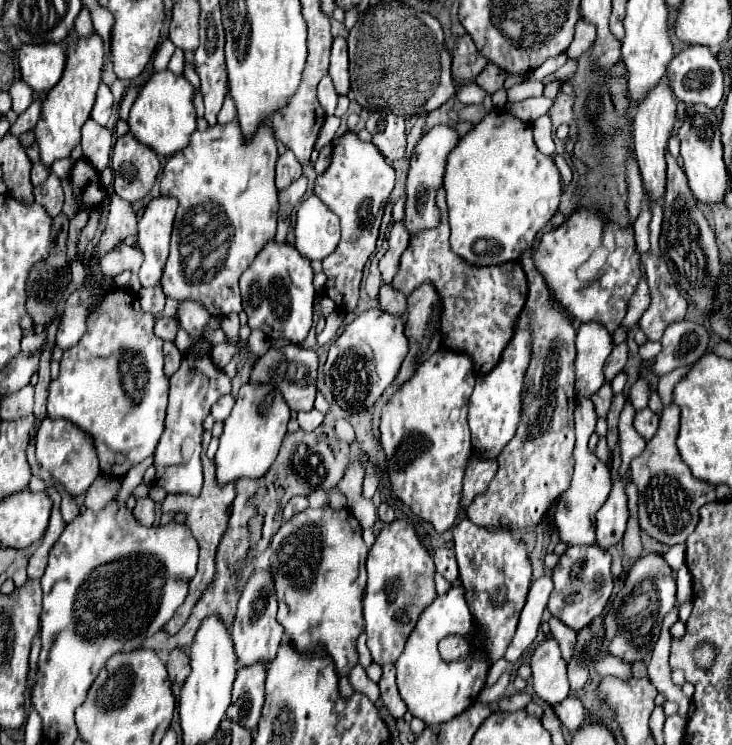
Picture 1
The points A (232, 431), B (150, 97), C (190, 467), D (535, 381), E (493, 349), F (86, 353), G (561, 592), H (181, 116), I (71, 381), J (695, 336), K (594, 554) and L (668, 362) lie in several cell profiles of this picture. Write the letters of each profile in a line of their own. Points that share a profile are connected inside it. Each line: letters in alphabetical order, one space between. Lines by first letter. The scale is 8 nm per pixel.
A
B H
C
D
E
F I
G K
J L

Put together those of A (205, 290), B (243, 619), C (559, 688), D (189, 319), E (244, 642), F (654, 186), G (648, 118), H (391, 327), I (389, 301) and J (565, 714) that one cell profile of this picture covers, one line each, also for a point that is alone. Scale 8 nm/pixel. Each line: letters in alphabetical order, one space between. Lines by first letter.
A
B E
C
D
F G
H
I
J

